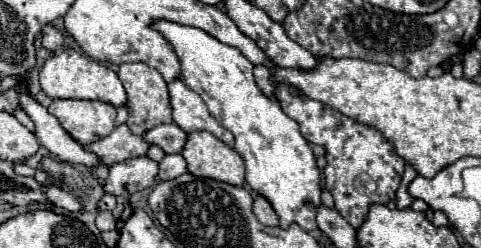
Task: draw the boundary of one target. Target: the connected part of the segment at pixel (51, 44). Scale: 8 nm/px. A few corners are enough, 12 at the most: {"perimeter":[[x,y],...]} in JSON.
{"perimeter":[[52,24],[42,28],[42,46],[58,52],[62,34]]}

